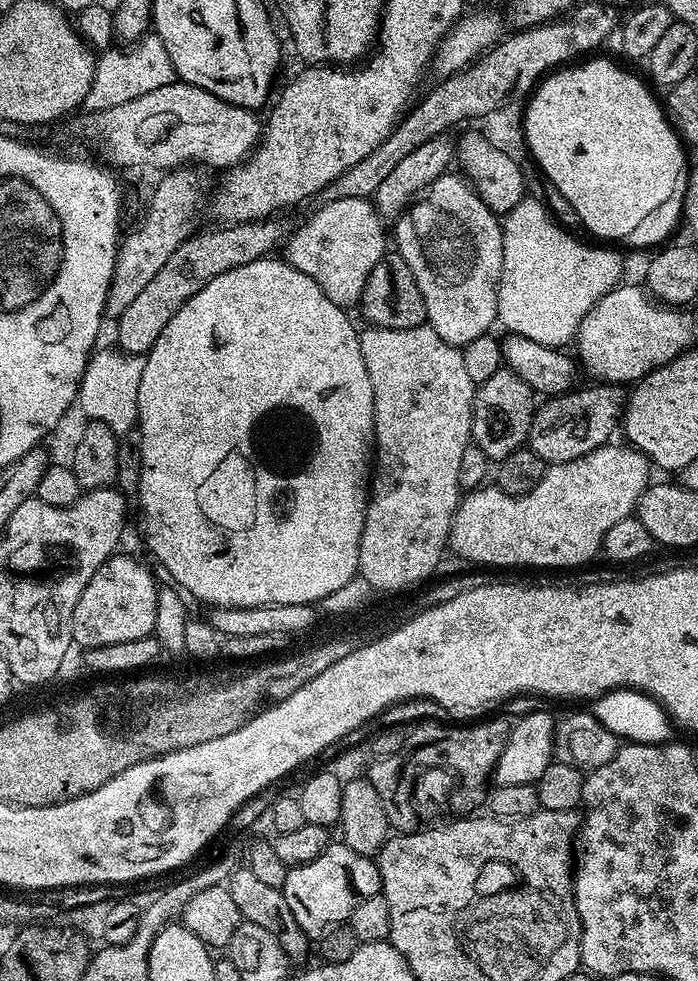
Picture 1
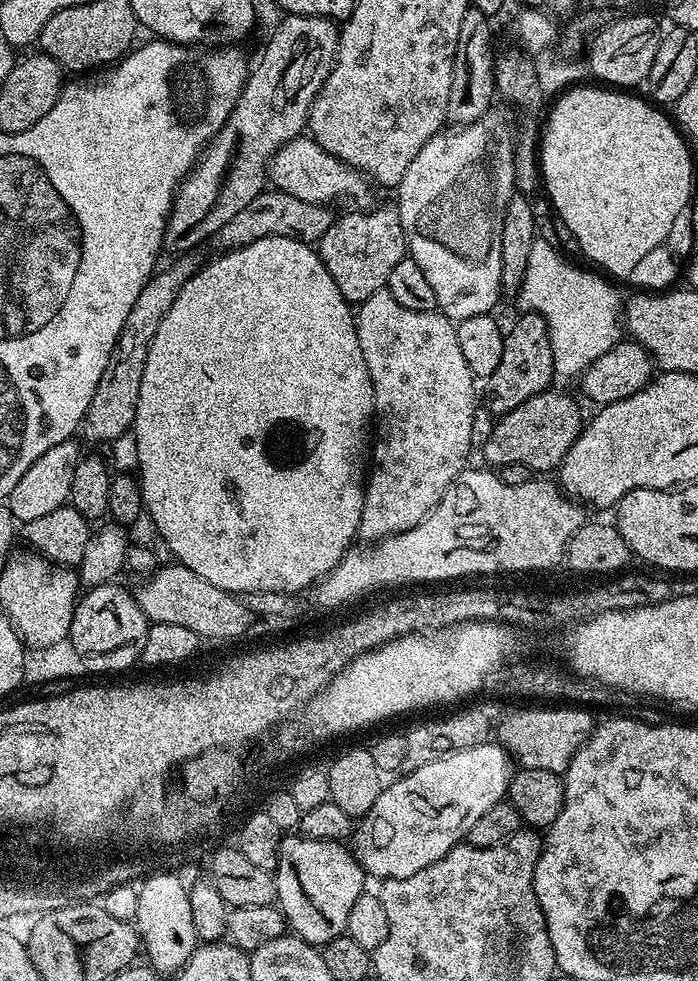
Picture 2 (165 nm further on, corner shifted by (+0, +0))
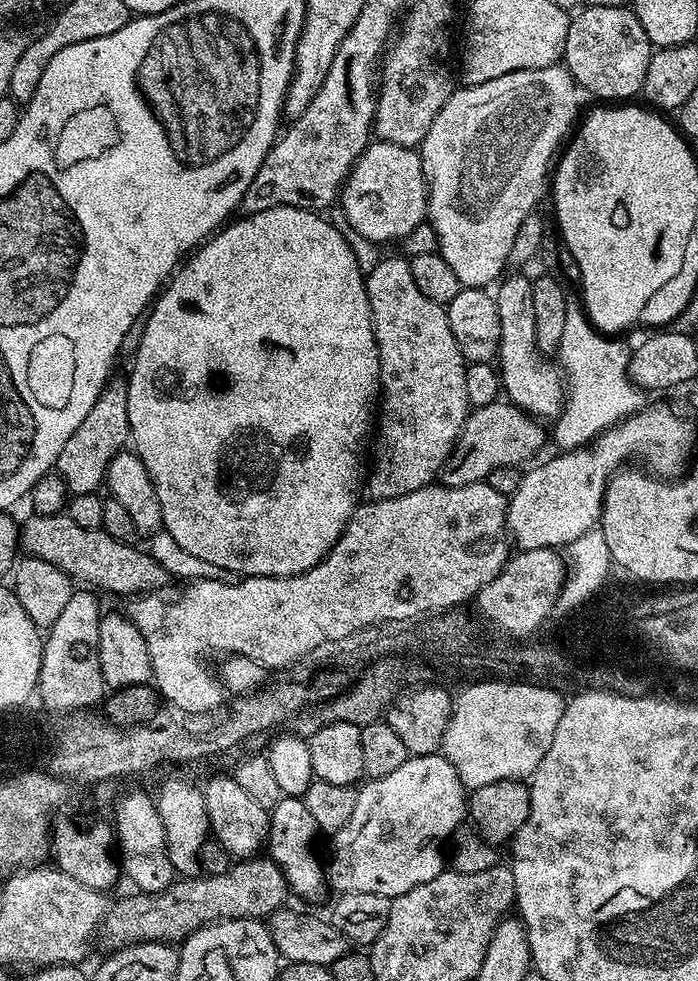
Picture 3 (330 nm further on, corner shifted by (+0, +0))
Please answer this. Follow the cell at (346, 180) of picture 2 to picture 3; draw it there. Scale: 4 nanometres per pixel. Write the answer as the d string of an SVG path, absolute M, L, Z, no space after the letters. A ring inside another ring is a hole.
M377 139L369 143L367 150L356 160L352 173L340 189L338 208L344 211L348 224L364 240L372 244L388 244L391 240L403 241L419 224L425 223L428 214L428 180L422 170L420 153L416 148L407 148Z

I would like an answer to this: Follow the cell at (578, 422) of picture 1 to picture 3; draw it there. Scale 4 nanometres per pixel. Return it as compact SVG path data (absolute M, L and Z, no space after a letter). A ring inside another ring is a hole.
M497 402L490 406L472 408L469 411L465 424L461 428L460 436L457 438L452 453L439 472L438 480L443 487L457 488L458 486L470 486L487 481L489 474L496 468L510 466L515 468L523 465L523 460L528 460L544 444L544 428L539 419L523 412L511 402Z

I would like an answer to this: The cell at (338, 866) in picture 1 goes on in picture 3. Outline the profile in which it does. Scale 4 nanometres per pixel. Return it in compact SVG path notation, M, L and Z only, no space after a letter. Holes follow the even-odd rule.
M285 796L270 810L268 817L267 855L284 871L293 897L301 896L304 900L312 900L326 892L326 868L316 857L312 847L316 844L318 829L314 818L310 818L310 810L306 810L303 799Z

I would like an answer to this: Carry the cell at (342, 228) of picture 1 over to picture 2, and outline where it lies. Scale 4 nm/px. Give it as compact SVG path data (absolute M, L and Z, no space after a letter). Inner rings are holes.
M395 207L373 210L348 210L345 216L337 215L330 230L322 234L318 251L330 278L342 290L349 304L359 306L376 291L383 289L390 278L390 270L408 256L408 239L400 225Z

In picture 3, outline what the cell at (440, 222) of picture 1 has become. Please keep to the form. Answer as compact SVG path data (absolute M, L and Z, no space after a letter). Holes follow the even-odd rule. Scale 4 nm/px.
M563 66L514 70L481 85L457 87L446 106L438 110L438 118L430 122L430 130L418 146L428 180L426 220L436 231L440 256L463 287L487 289L501 279L510 246L514 246L514 234L518 234L528 215L537 211L536 203L543 196L545 199L554 157L581 115L580 96L581 89Z

